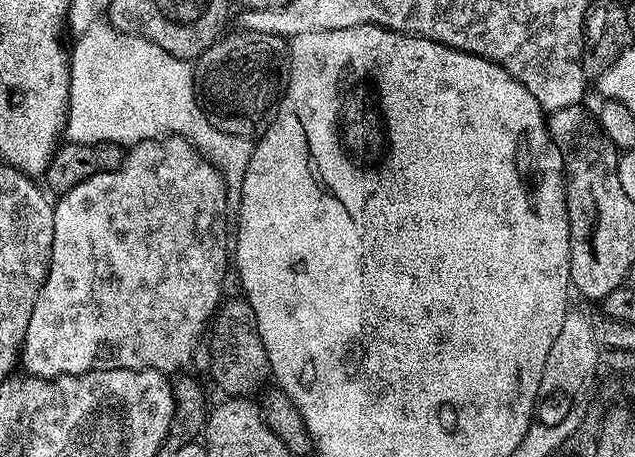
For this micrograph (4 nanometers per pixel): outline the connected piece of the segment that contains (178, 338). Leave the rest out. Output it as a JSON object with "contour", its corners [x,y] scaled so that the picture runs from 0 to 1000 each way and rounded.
{"contour":[[[247,298],[233,302],[227,311],[216,311],[213,319],[206,322],[197,335],[195,354],[184,372],[142,385],[142,394],[135,394],[129,403],[110,411],[110,420],[93,427],[91,440],[85,451],[85,534],[82,536],[82,567],[76,580],[72,613],[60,639],[60,656],[54,656],[54,683],[47,683],[47,709],[41,709],[41,735],[38,737],[38,755],[30,779],[30,790],[35,794],[35,801],[44,807],[39,812],[52,825],[68,827],[71,832],[94,827],[99,818],[134,818],[143,810],[254,810],[257,818],[266,823],[288,812],[294,803],[290,799],[301,788],[302,772],[307,770],[309,755],[315,748],[315,737],[318,737],[318,748],[324,724],[329,720],[331,707],[350,659],[350,646],[346,641],[353,635],[353,606],[357,604],[359,591],[362,600],[362,460],[359,468],[359,440],[362,440],[362,427],[351,383],[346,381],[340,363],[323,339],[317,337],[302,313],[294,311],[282,298]]]}

